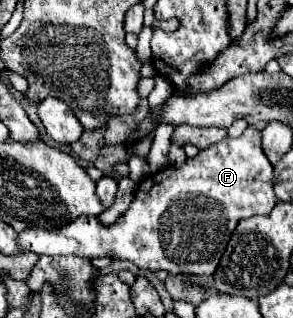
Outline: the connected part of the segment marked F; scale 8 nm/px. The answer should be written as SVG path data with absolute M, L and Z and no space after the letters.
M247 127L243 131L241 137L237 139L223 139L221 143L217 145L211 145L203 151L199 151L199 155L195 159L187 159L187 163L183 167L165 167L161 169L159 173L153 173L153 175L147 175L141 183L139 183L139 189L135 193L135 199L131 203L131 207L113 223L113 225L103 225L97 217L87 217L87 215L81 215L77 219L73 219L71 223L67 223L65 227L59 227L59 229L53 229L53 231L45 231L41 227L33 227L33 229L25 229L17 235L17 245L21 247L21 251L31 251L35 255L79 255L79 257L113 257L113 259L127 259L131 263L135 263L137 267L141 269L149 269L149 271L159 271L159 269L165 269L169 273L189 273L189 275L213 275L213 271L217 269L217 263L229 243L229 235L235 231L237 223L245 217L253 217L253 215L265 215L269 213L273 207L277 205L277 197L273 193L273 165L269 163L269 159L265 157L263 149L261 149L261 131L257 131L255 127Z

